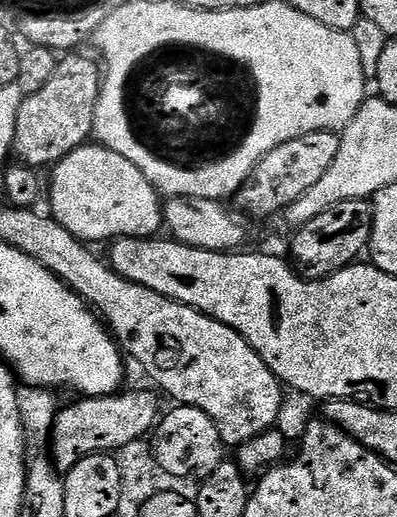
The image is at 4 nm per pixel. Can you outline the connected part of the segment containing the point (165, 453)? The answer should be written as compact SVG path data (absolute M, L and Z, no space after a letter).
M177 405L160 418L151 437L153 455L159 467L181 480L207 479L225 461L225 444L211 417L201 409Z

